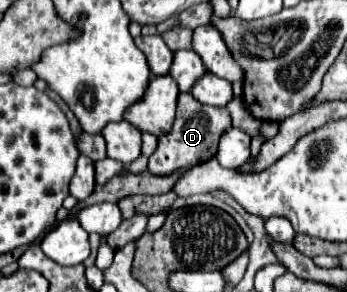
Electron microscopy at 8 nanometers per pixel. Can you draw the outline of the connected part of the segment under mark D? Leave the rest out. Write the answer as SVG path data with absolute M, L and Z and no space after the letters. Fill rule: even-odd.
M180 94L178 96L178 112L176 122L172 126L172 132L158 138L158 148L150 156L148 170L156 176L172 176L184 168L192 168L196 164L202 164L204 160L210 160L218 150L218 140L230 128L230 114L226 108L214 108L200 104L192 94Z

